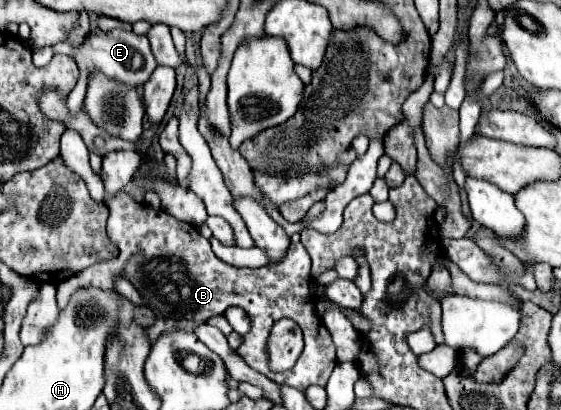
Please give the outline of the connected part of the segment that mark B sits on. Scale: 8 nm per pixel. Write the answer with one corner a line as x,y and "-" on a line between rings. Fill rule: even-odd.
125,191
117,192
114,196
105,194
104,199
106,207
110,209
108,237
118,247
118,255
112,261
92,265
80,275
62,281
58,285
60,309
66,307
70,295
76,291
76,285
96,285
110,289
114,287
114,275
120,273
138,289
138,293
146,299
146,305
156,315
156,321
146,327
148,341
154,343
162,333
192,333
210,317
222,315
230,305
238,305
250,313
252,329
237,351
252,369
264,373
276,383
284,383
300,391
310,385
324,387
328,383
328,377
336,367
336,353
328,329
314,311
310,255
302,243
290,247
288,257
280,263
256,269
232,267
212,253
210,241
202,237
194,225
178,221
164,211
156,211
146,203
136,203
-
282,317
294,319
304,331
304,355
300,355
291,370
276,373
268,367
268,355
264,347
272,325

